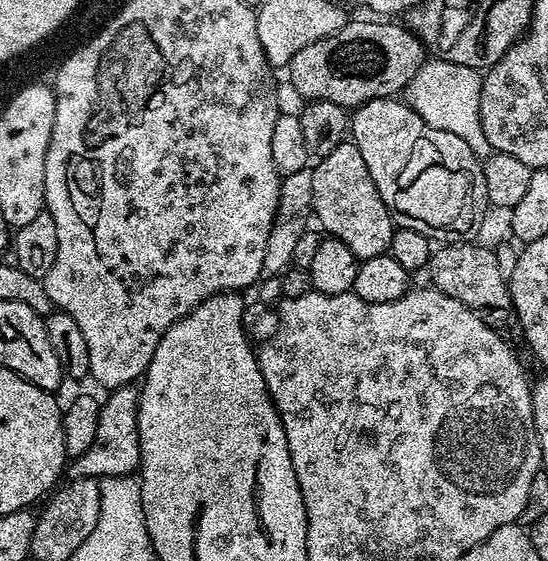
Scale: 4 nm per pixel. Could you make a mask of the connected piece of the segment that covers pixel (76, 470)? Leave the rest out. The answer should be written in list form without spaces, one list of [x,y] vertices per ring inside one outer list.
[[[137,386],[116,387],[100,403],[98,441],[88,453],[73,456],[68,467],[70,479],[97,479],[107,475],[134,475],[140,467],[140,443],[138,441],[138,392]]]

